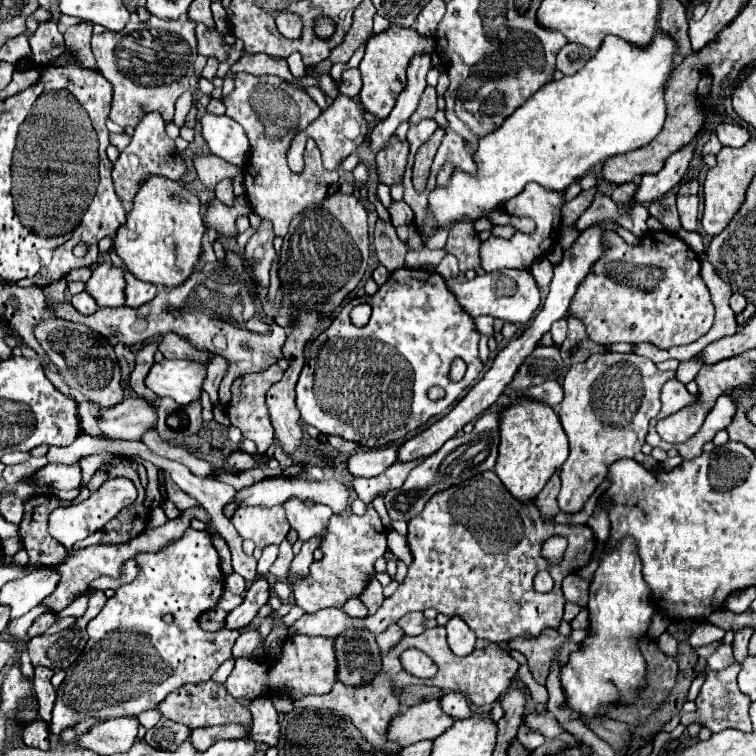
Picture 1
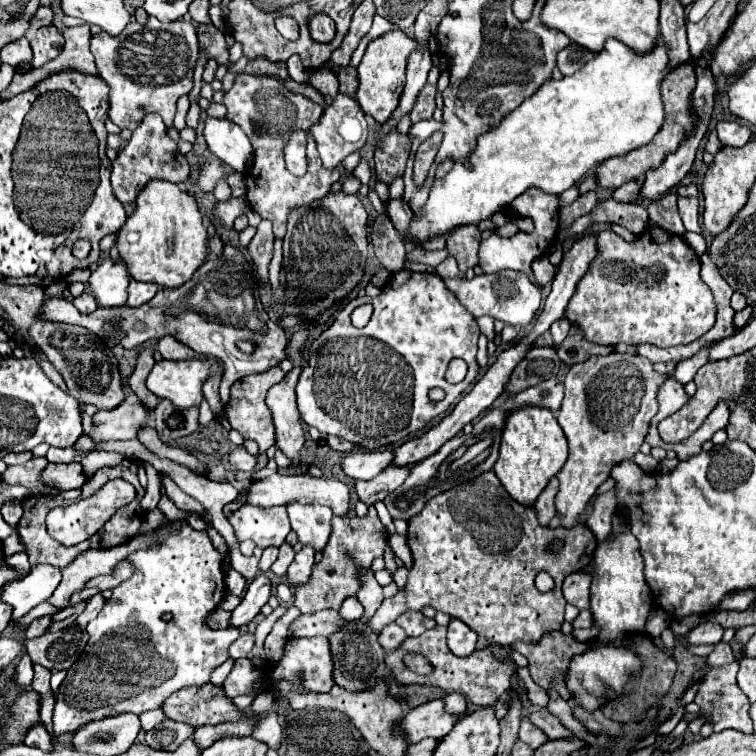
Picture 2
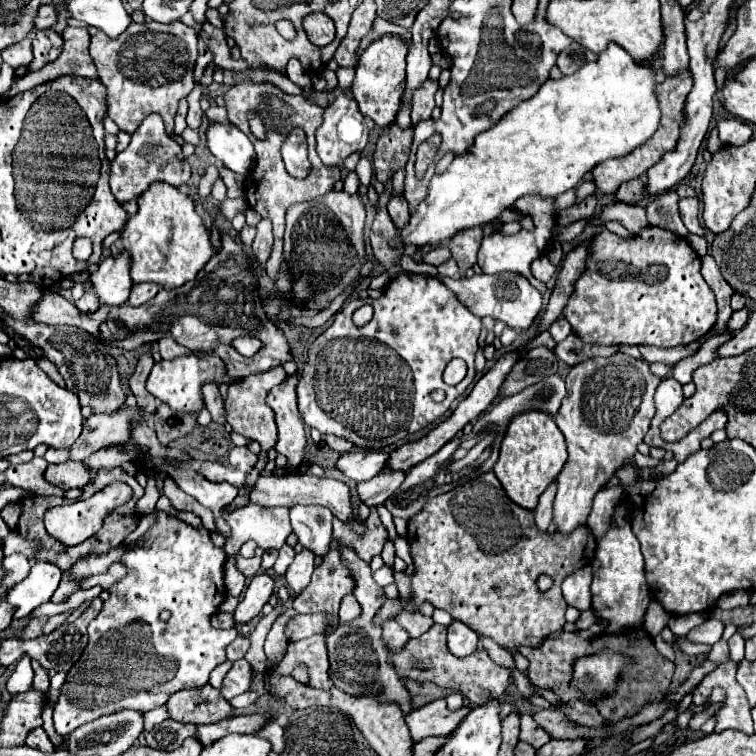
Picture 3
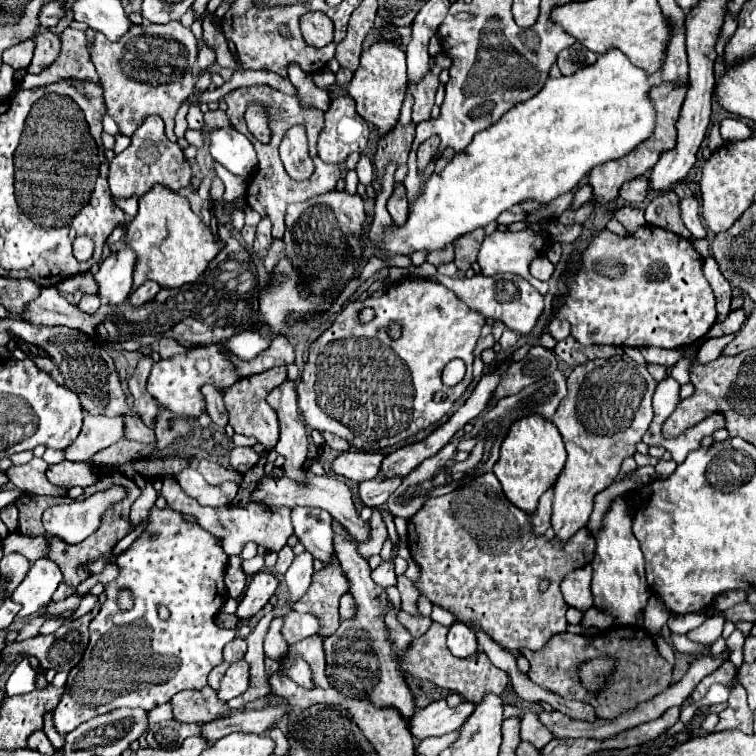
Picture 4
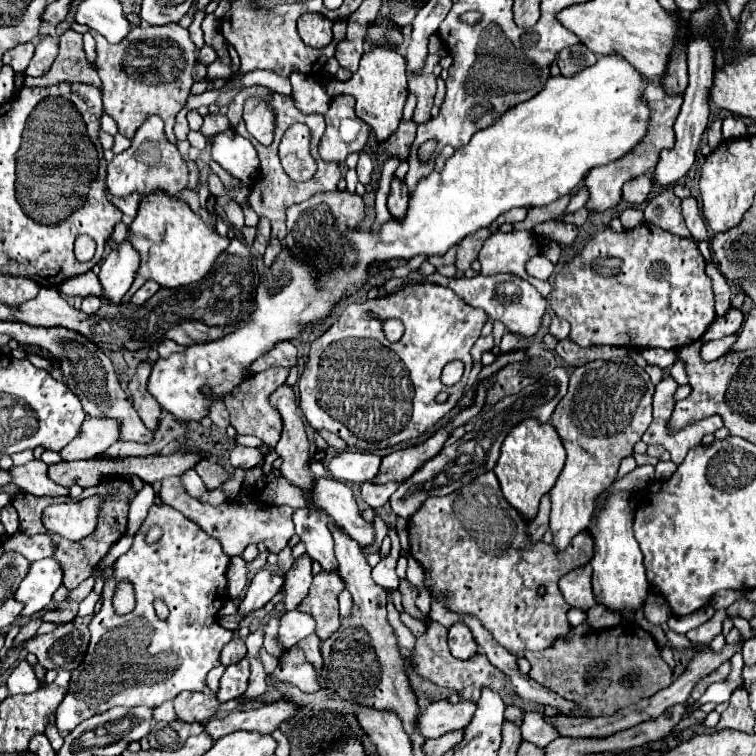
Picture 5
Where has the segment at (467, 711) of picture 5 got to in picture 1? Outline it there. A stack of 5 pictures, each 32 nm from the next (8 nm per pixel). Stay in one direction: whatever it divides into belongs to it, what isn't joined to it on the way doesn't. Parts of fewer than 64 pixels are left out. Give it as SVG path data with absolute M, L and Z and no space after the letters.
M428 700L400 712L396 720L390 722L388 738L402 746L416 744L426 738L438 738L454 724L454 718L442 712L440 700Z

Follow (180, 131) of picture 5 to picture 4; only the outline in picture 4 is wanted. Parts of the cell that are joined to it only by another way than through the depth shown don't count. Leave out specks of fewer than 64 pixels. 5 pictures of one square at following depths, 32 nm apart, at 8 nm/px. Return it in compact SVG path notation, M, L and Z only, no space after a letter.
M182 104L182 110L178 110L178 114L176 114L176 128L174 128L174 132L176 132L178 138L184 138L186 130L188 130L186 112L188 112L188 104Z

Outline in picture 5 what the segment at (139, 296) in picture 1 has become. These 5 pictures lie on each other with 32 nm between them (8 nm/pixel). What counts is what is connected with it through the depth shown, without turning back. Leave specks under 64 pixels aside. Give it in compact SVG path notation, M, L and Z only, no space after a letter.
M148 280L148 282L146 282L146 284L144 284L144 286L142 286L134 296L132 296L132 300L130 300L130 302L132 302L134 306L144 304L146 300L150 300L150 298L156 294L156 290L158 290L158 288L160 288L160 286L158 286L158 284L154 284L154 280Z

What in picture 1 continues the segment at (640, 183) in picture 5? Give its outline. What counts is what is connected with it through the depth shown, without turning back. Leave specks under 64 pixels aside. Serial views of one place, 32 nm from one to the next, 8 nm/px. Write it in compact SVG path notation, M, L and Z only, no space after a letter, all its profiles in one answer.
M628 182L628 184L620 184L614 192L612 192L612 200L618 202L618 204L628 204L634 200L634 194L636 194L636 184L634 182Z

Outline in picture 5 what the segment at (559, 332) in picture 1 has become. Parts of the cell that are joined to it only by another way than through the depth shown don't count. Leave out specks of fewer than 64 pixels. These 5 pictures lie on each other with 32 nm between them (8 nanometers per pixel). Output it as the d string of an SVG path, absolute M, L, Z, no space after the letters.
M554 316L554 318L552 318L552 324L550 324L550 334L552 334L554 338L562 340L562 338L568 338L568 332L570 332L570 326L566 324L566 320Z

